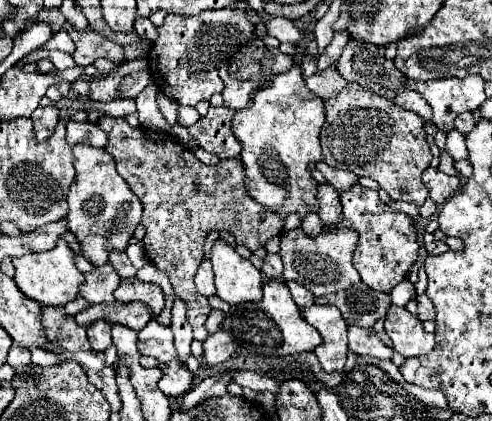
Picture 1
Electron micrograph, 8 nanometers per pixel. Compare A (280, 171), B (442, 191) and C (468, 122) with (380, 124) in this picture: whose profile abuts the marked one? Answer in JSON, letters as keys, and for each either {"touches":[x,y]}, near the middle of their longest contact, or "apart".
{"A":{"touches":[321,130]},"B":{"touches":[422,181]},"C":"apart"}

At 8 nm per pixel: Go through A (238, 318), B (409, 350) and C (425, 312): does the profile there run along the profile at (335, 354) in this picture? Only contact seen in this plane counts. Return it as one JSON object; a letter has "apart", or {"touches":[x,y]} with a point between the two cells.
{"A":{"touches":[312,326]},"B":"apart","C":"apart"}

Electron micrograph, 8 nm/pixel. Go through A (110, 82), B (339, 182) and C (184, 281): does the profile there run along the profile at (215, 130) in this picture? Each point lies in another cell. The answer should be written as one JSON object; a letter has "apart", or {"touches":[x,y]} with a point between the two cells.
{"A":"apart","B":"apart","C":{"touches":[229,158]}}

